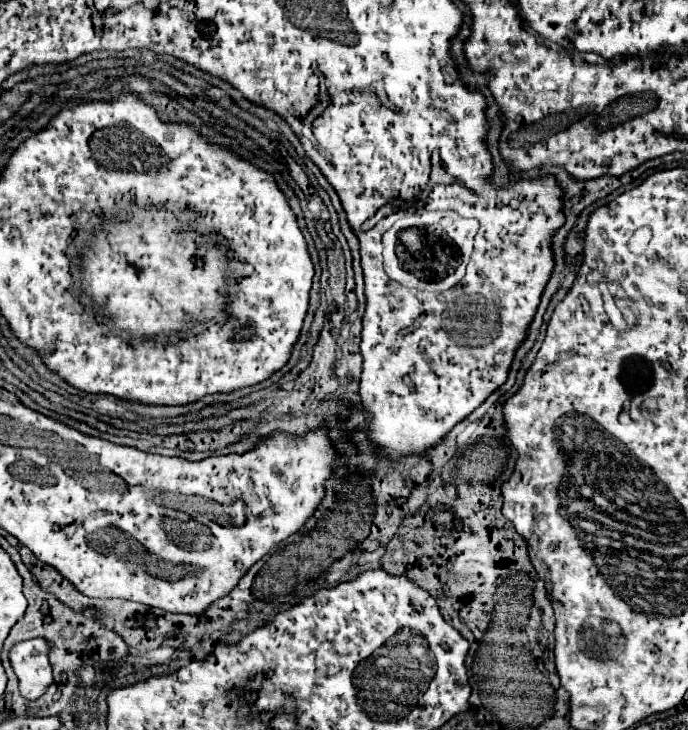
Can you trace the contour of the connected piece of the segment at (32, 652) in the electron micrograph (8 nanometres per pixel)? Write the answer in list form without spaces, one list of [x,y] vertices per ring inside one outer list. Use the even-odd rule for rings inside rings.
[[[42,638],[18,642],[10,650],[10,664],[18,676],[20,694],[26,700],[38,700],[52,684],[52,668],[48,668],[48,644]]]

